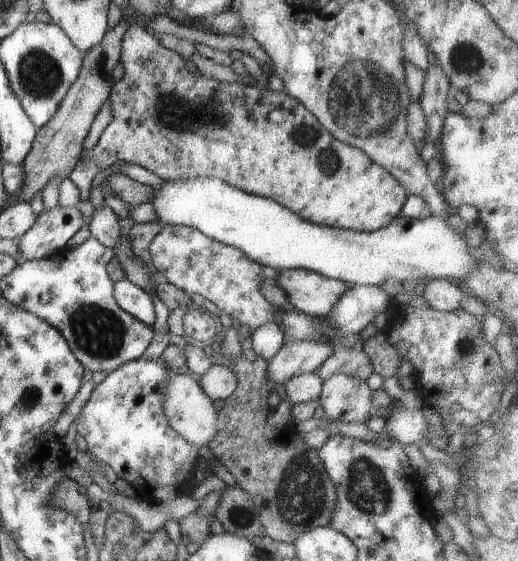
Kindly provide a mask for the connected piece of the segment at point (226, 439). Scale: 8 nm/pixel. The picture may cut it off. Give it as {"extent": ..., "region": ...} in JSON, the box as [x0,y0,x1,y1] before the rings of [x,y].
{"extent":[209,355,337,544],"region":[[[244,355],[232,362],[230,367],[236,374],[238,384],[236,390],[224,399],[222,410],[217,412],[218,432],[209,442],[209,448],[215,458],[233,474],[236,484],[252,498],[261,520],[259,535],[294,544],[298,536],[305,532],[318,527],[330,527],[337,494],[334,483],[320,462],[317,449],[308,448],[305,436],[293,426],[272,428],[267,420],[267,413],[272,410],[267,405],[270,396],[270,385],[266,382],[267,359],[257,357],[255,361],[250,361]]]}

